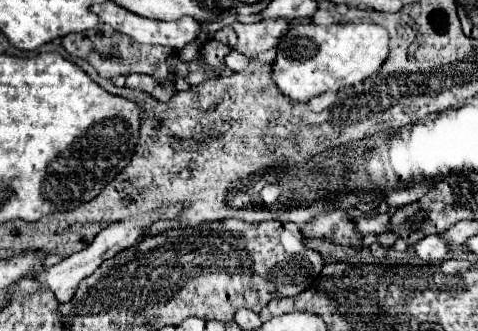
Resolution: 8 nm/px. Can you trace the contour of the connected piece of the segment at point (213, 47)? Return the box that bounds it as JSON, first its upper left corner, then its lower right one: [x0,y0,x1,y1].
[201,39,229,69]

